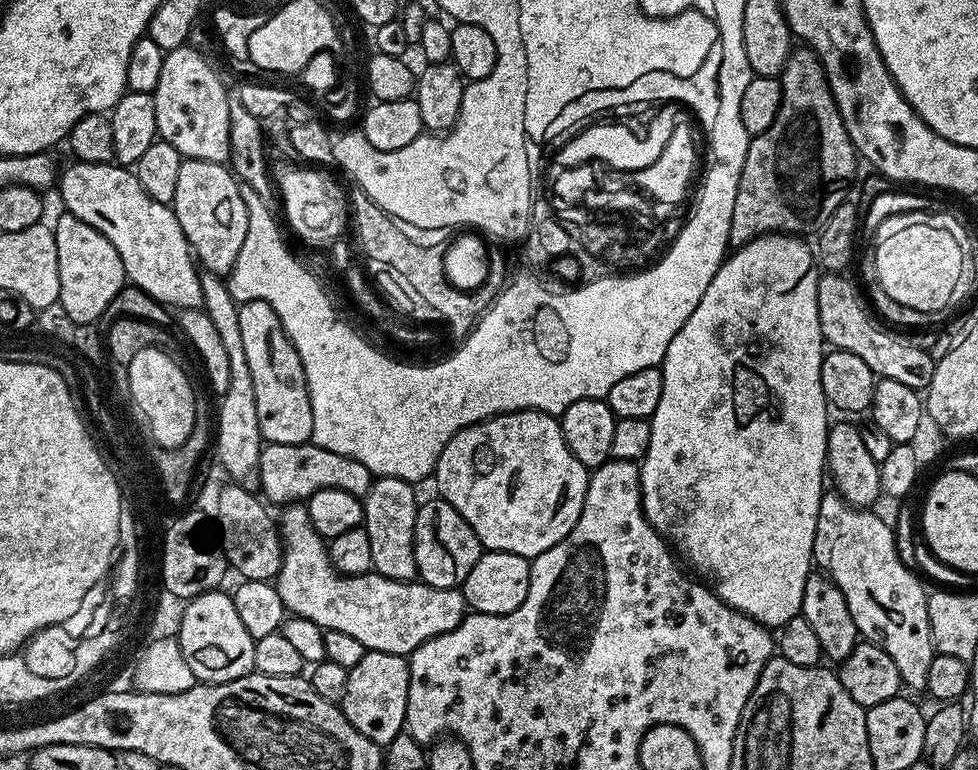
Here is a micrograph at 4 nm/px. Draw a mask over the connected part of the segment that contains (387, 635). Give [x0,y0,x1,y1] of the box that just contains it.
[274,502,466,657]

